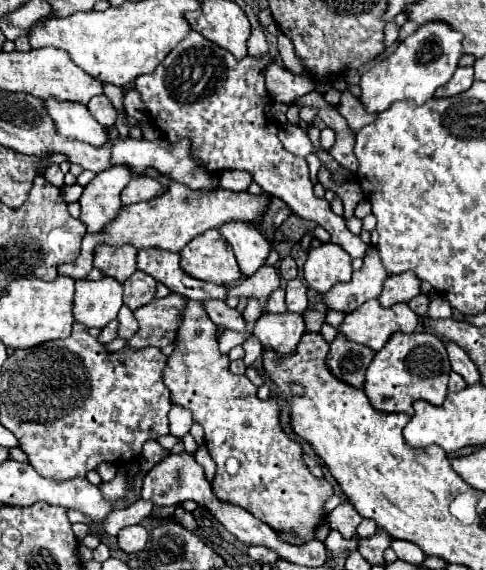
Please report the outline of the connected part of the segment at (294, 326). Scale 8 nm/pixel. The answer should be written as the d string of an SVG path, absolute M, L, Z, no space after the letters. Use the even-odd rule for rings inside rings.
M265 313L254 324L253 335L263 347L271 347L278 355L296 353L304 333L304 319L298 313Z

